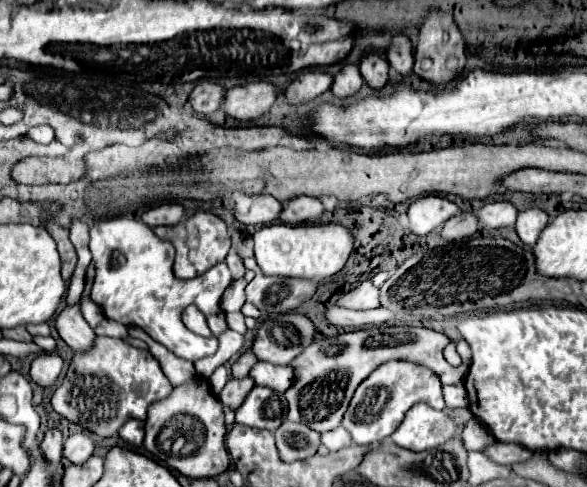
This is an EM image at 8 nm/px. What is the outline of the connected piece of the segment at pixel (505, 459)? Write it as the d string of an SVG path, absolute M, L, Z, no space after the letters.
M492 443L486 449L482 449L482 453L492 459L498 465L514 465L520 461L528 461L532 457L532 451L520 445L506 445L506 443Z

